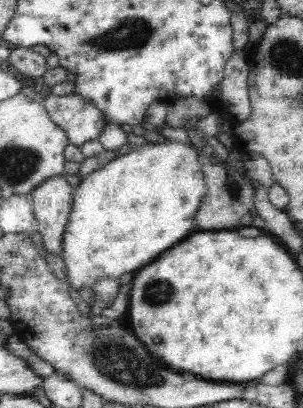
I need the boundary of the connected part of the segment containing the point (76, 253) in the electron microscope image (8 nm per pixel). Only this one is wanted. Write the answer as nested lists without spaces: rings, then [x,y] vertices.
[[[165,139],[161,143],[139,145],[133,151],[119,152],[107,165],[93,171],[77,185],[69,221],[63,233],[62,258],[67,267],[67,283],[79,291],[103,276],[134,273],[157,260],[165,250],[185,240],[194,231],[195,215],[207,193],[205,177],[195,145]]]

